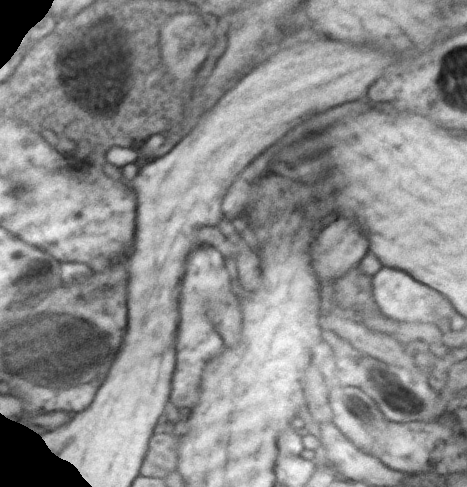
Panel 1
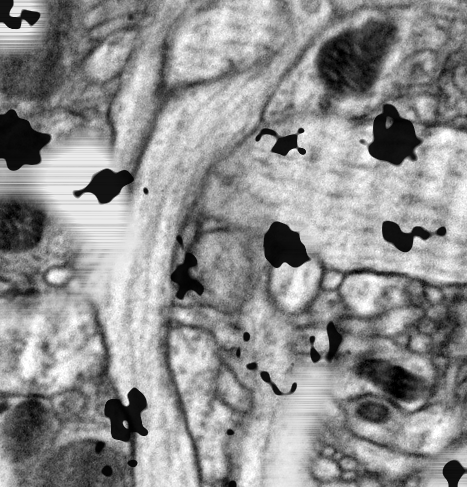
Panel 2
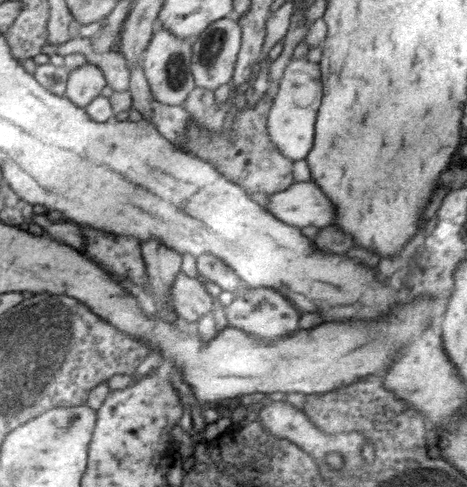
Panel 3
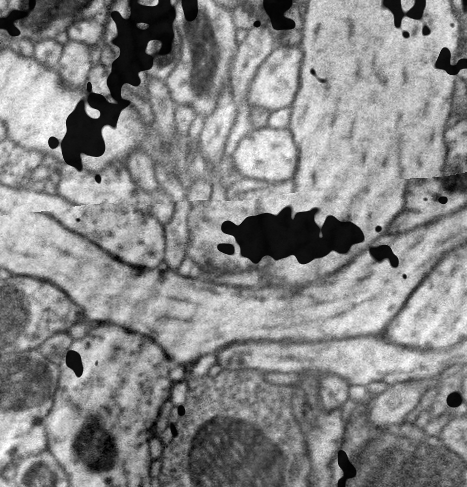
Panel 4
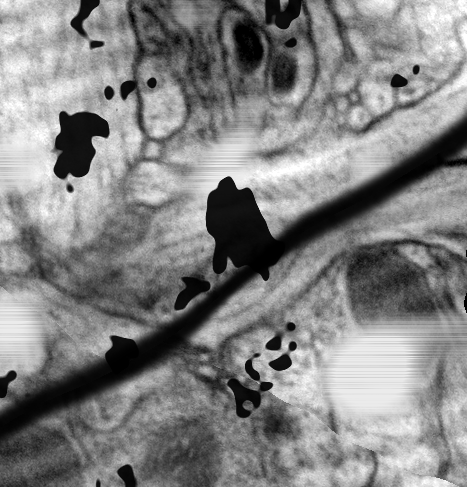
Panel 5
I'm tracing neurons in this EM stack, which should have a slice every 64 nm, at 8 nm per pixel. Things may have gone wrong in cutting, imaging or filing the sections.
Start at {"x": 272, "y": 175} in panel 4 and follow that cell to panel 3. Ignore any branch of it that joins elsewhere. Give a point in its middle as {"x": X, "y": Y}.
{"x": 302, "y": 205}

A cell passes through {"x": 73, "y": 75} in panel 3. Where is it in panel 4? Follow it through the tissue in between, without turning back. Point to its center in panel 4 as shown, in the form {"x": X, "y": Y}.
{"x": 71, "y": 69}

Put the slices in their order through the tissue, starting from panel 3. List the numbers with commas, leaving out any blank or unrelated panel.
3, 5, 1, 2, 4

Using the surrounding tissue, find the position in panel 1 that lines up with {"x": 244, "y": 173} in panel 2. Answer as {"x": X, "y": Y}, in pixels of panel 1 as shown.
{"x": 330, "y": 135}

